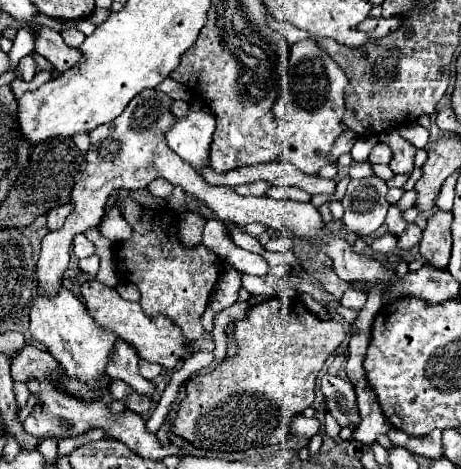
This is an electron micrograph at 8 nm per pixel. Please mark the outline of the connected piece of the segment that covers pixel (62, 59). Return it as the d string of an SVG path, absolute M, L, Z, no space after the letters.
M47 26L35 30L35 52L47 58L57 72L69 70L81 58L81 52L77 48L67 46L61 34Z

